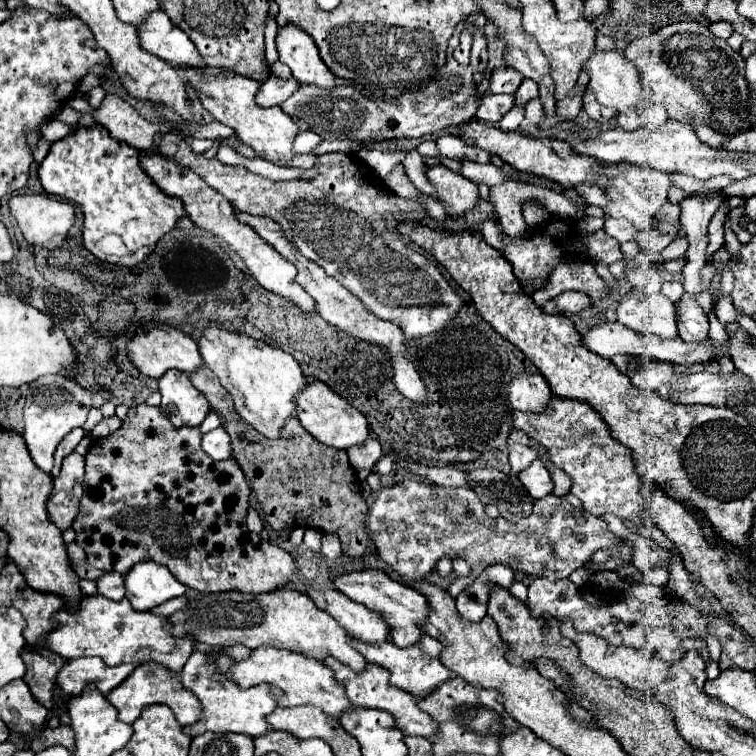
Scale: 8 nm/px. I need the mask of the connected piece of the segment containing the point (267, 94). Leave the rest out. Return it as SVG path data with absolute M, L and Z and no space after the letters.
M269 77L259 93L257 93L257 103L261 107L271 107L271 105L281 105L289 95L293 95L297 91L299 83L289 77L289 79L277 79L277 77Z

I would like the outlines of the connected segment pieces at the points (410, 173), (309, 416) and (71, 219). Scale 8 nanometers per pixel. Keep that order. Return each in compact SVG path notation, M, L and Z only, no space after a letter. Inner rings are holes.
M416 149L410 151L402 163L405 166L408 178L414 186L421 193L431 195L431 197L437 199L434 187L427 181L423 157L419 152Z
M307 379L307 385L303 387L303 391L299 391L295 403L297 403L297 419L323 445L335 449L347 449L351 445L361 445L369 437L367 419L345 399L333 393L323 381Z
M13 195L9 199L9 209L17 219L27 243L41 245L49 251L55 251L63 245L69 235L69 229L75 223L75 207L65 199L55 199L49 195Z

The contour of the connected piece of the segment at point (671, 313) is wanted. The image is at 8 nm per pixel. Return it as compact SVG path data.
M663 293L625 295L617 309L617 321L643 335L677 337L677 307Z

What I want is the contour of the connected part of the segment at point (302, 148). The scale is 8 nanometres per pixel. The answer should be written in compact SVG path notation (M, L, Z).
M300 131L293 141L294 154L307 154L317 143L321 143L321 137L313 131Z

